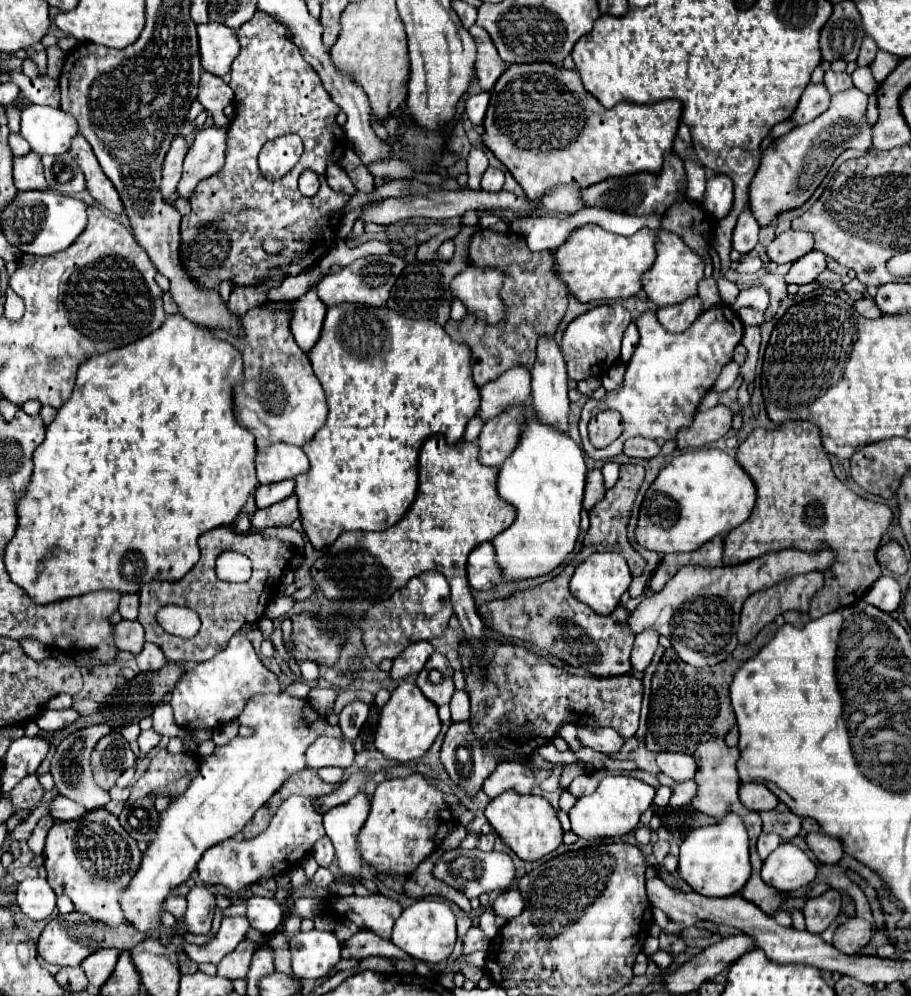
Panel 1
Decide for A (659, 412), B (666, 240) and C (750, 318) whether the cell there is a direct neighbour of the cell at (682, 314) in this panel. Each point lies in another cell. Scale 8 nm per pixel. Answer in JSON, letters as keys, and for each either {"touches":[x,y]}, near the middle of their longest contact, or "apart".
{"A":{"touches":[675,332]},"B":{"touches":[678,302]},"C":"apart"}

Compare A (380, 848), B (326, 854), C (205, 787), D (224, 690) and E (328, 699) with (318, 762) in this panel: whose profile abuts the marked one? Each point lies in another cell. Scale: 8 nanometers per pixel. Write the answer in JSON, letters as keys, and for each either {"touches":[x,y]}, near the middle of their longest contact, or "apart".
{"A":"apart","B":"apart","C":{"touches":[315,740]},"D":"apart","E":"apart"}

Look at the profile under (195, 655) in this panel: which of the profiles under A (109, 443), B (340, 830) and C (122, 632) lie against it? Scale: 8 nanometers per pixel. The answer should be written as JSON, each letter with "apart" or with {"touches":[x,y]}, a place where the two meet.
{"A":{"touches":[195,563]},"B":"apart","C":{"touches":[143,629]}}

